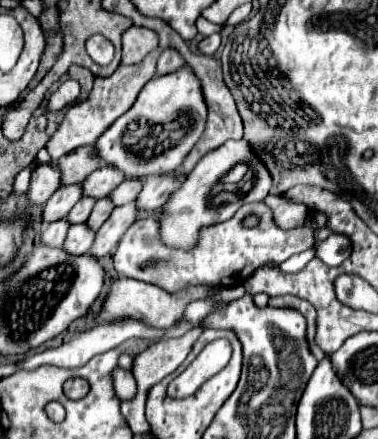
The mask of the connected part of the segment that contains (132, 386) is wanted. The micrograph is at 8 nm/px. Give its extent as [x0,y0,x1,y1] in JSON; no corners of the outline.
[112,368,138,402]

